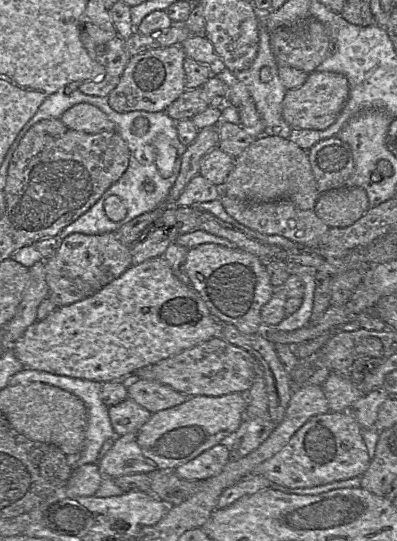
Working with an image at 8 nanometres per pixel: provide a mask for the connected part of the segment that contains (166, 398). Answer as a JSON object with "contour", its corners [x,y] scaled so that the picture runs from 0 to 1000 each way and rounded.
{"contour":[[[335,701],[320,708],[322,736],[380,763],[423,756],[466,743],[474,732],[423,712],[368,701]]]}

